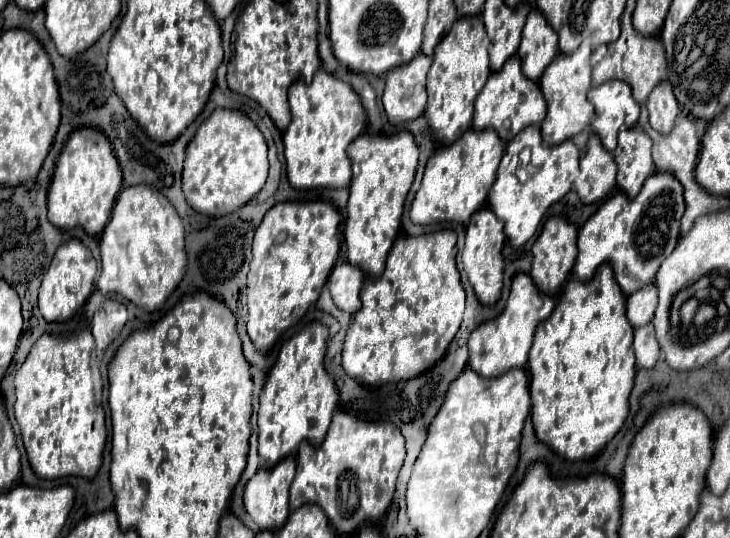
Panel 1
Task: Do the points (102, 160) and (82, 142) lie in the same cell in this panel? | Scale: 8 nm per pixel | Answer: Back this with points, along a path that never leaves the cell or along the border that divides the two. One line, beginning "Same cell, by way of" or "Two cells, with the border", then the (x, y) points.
Same cell, by way of (91, 151)

